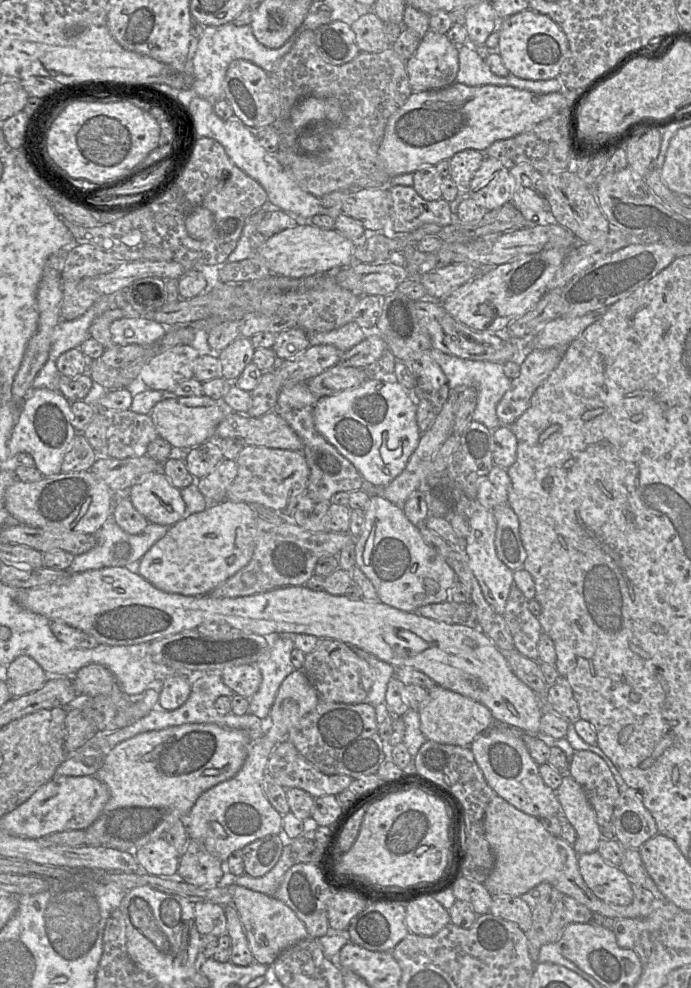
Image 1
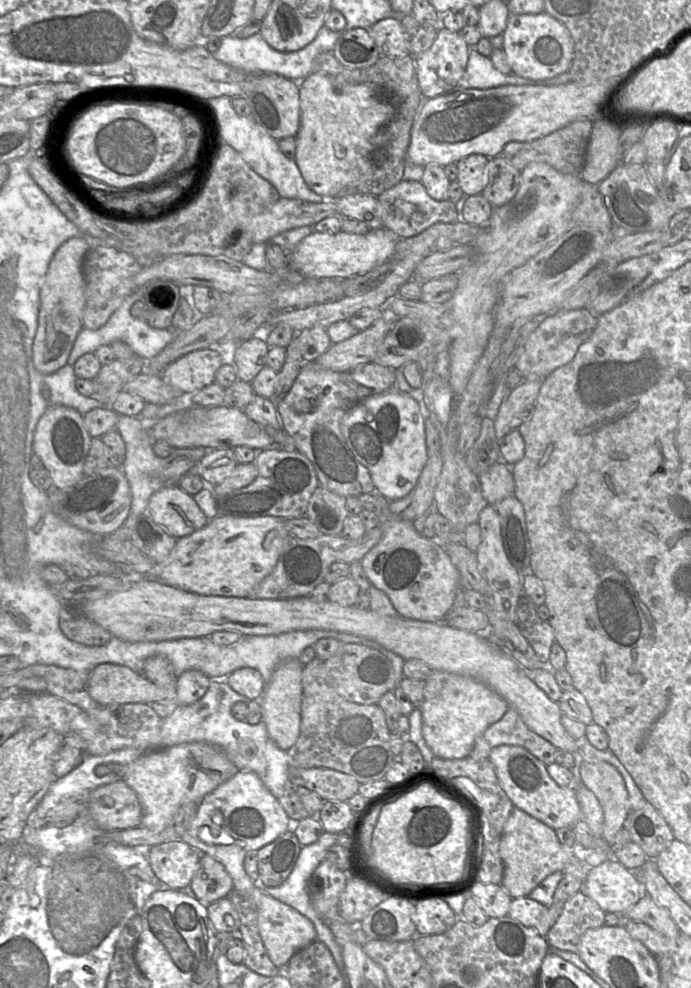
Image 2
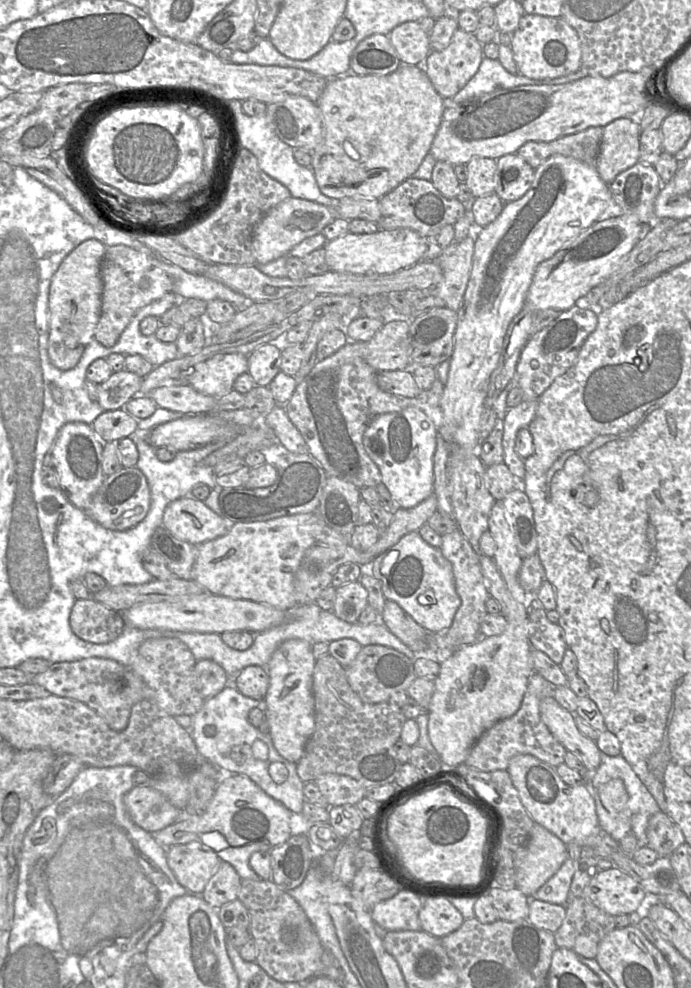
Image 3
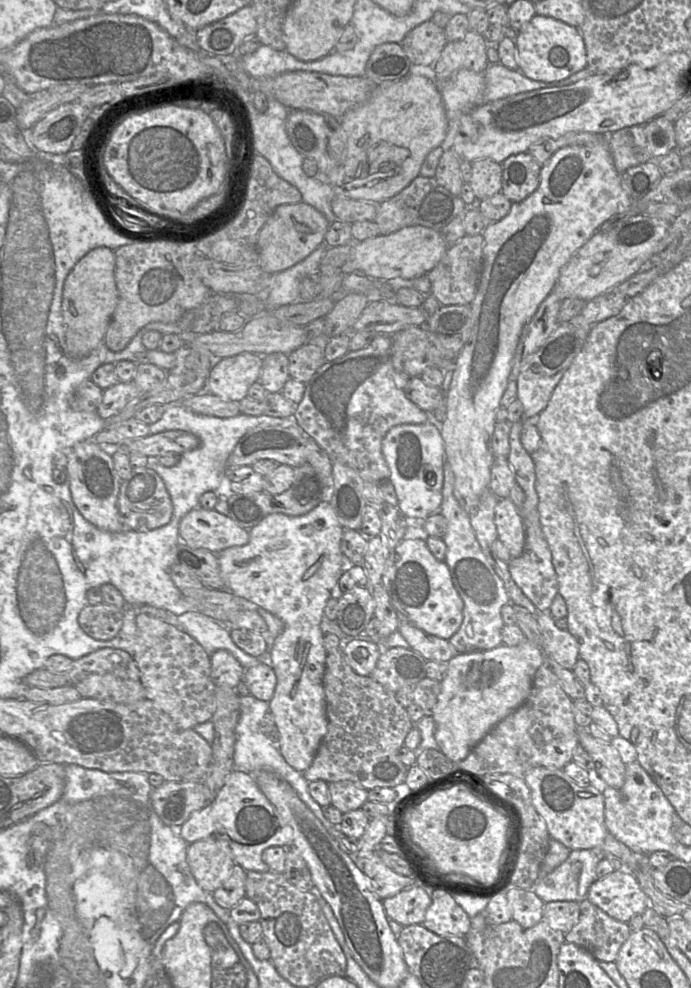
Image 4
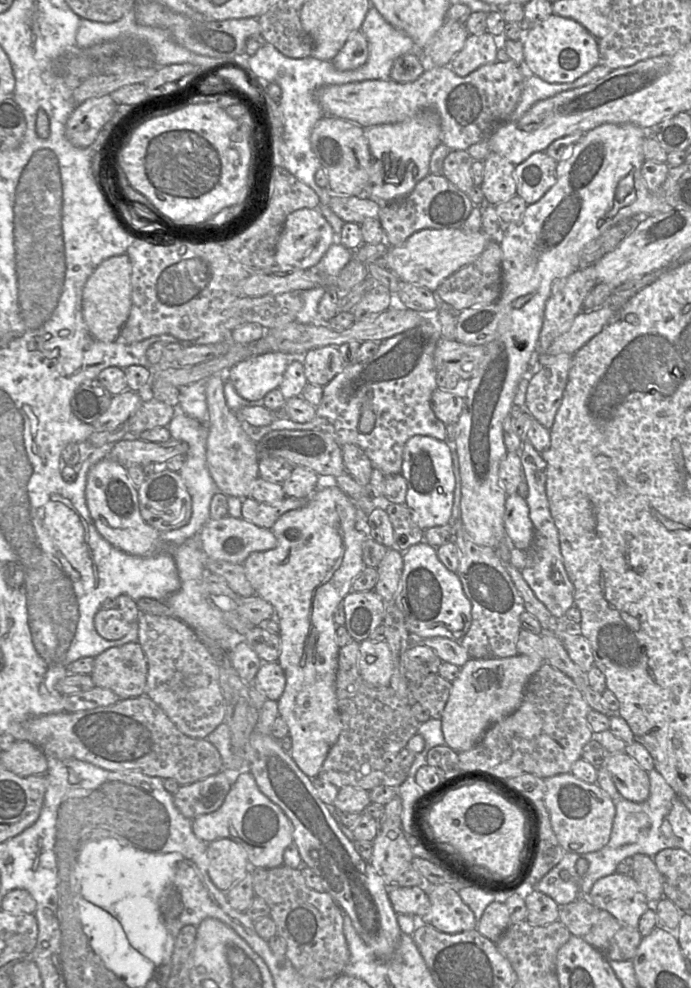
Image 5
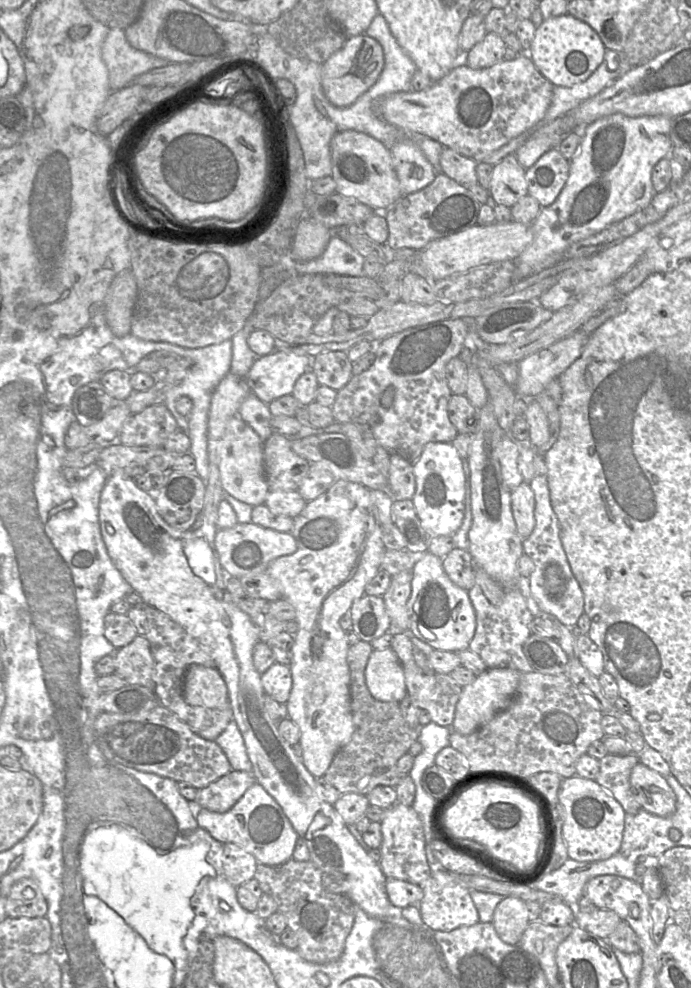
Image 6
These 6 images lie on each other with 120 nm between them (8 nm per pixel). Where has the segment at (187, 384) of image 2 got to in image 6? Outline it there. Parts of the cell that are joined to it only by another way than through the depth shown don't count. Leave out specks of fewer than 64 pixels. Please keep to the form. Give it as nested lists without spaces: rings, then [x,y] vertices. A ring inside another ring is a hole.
[[[277,348],[258,358],[245,377],[252,394],[266,404],[292,394],[296,380],[311,369],[311,357]]]

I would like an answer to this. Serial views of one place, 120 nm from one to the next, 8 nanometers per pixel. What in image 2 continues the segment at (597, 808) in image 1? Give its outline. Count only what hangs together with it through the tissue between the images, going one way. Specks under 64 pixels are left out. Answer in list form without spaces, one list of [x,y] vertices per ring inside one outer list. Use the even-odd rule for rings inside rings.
[[[583,761],[580,777],[582,784],[596,796],[603,809],[602,836],[613,845],[616,833],[624,827],[629,814],[625,782],[614,766],[603,761]]]

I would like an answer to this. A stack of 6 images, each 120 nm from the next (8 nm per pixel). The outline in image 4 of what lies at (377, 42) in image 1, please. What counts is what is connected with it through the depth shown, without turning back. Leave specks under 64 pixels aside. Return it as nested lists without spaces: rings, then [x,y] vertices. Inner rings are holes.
[[[432,21],[414,27],[400,43],[413,65],[434,65],[448,41],[444,28]]]

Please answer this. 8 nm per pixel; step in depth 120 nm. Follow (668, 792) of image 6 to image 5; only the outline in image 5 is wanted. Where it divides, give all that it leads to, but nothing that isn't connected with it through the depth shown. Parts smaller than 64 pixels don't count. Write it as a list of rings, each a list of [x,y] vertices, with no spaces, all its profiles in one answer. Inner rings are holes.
[[[606,753],[603,765],[622,798],[641,803],[650,795],[648,772],[627,753]]]

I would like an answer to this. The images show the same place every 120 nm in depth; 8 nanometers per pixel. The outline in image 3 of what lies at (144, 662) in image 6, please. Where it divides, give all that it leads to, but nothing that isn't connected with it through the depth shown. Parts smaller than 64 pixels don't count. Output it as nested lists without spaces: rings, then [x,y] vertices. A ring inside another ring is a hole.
[[[87,658],[72,662],[54,663],[43,673],[31,676],[31,684],[39,685],[50,694],[86,704],[101,716],[114,731],[123,730],[128,723],[133,703],[125,693],[123,676],[127,667],[105,658]]]

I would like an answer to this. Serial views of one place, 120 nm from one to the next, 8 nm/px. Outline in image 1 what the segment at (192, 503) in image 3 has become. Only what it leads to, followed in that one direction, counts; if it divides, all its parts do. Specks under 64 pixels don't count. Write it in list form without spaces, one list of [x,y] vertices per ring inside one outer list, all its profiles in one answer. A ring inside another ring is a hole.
[[[160,472],[151,473],[144,480],[130,487],[128,497],[134,508],[150,523],[170,527],[187,515],[180,489],[174,487],[169,479]]]

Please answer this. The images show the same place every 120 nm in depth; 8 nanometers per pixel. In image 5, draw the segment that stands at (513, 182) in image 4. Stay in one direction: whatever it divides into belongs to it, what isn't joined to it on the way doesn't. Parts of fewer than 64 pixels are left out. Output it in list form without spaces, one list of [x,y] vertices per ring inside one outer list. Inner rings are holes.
[[[545,152],[533,153],[515,166],[517,195],[528,205],[538,202],[557,181],[557,161]]]

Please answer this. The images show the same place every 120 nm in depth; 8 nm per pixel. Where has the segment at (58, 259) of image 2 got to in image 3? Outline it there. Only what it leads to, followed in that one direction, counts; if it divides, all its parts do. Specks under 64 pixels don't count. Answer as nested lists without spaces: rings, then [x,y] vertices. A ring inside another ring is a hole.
[[[96,239],[81,242],[62,260],[51,279],[47,351],[50,362],[60,370],[69,370],[76,366],[85,347],[94,338],[101,313],[103,282],[100,265],[105,250],[106,246]]]

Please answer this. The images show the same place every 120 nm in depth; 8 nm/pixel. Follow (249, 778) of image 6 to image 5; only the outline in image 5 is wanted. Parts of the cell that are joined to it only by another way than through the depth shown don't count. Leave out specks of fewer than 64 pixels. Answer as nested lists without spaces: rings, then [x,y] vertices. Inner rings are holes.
[[[222,770],[192,784],[180,785],[173,795],[176,808],[189,819],[216,811],[231,789],[234,775]]]

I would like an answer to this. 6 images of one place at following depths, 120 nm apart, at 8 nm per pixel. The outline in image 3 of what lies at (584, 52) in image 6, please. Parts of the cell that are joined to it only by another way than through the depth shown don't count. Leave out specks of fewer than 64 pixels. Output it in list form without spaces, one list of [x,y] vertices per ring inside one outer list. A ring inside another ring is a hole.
[[[525,13],[513,32],[510,47],[518,72],[530,79],[554,79],[581,68],[582,50],[577,32],[562,17]]]

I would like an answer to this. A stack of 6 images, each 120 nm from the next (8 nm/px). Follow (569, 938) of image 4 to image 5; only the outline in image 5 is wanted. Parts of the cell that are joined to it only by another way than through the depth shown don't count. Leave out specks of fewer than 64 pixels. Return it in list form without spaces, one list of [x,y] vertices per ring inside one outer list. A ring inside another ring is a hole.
[[[600,910],[597,922],[582,937],[606,959],[632,960],[642,940],[637,928],[621,924],[614,916]]]

